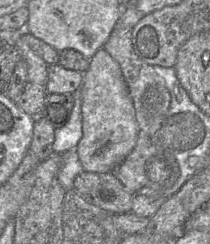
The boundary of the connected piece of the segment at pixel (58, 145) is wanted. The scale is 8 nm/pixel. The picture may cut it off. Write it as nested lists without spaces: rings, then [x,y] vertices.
[[[80,88],[73,93],[73,96],[75,102],[69,121],[63,127],[55,130],[52,154],[61,155],[66,151],[76,149],[82,138],[82,94]]]

